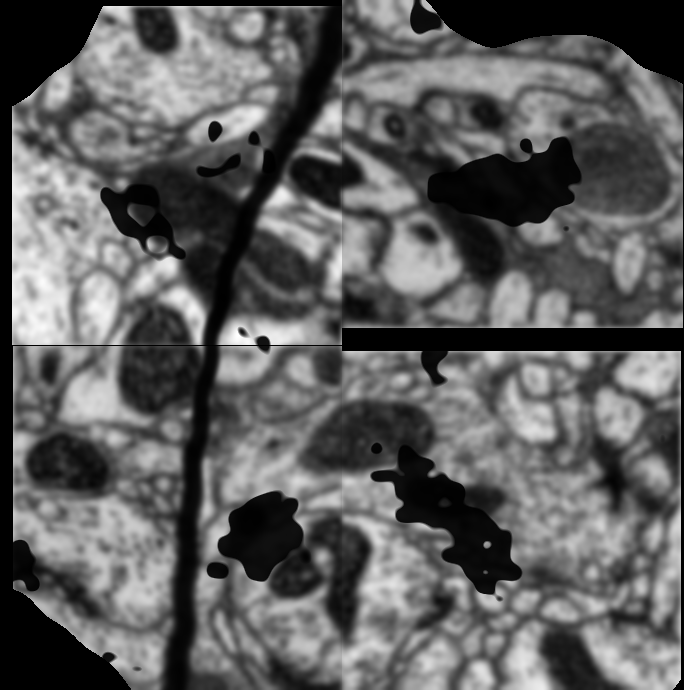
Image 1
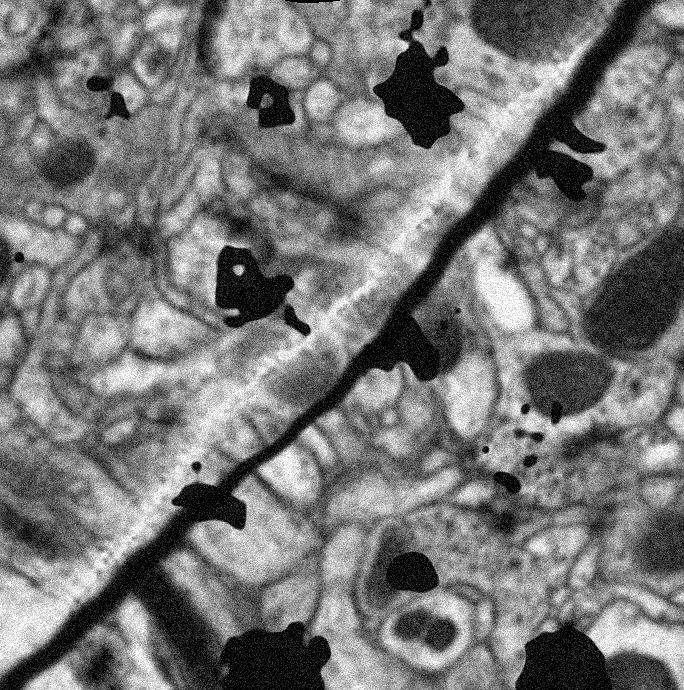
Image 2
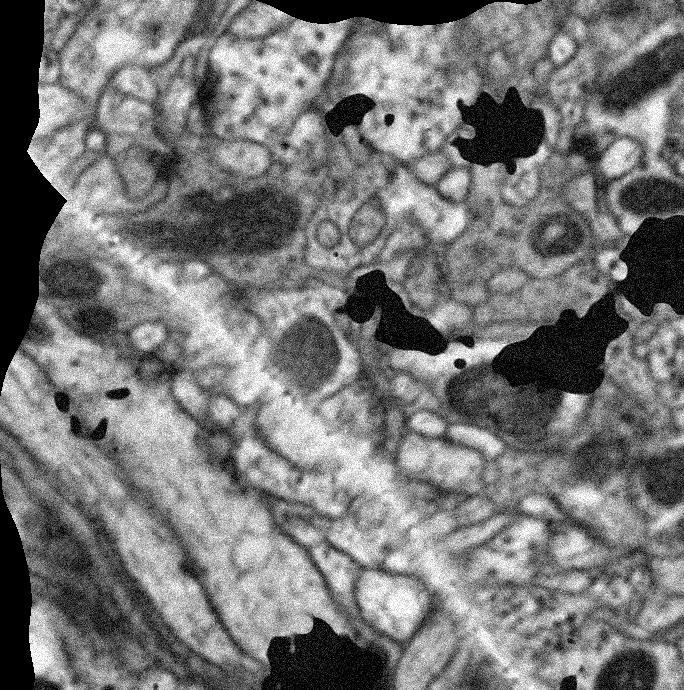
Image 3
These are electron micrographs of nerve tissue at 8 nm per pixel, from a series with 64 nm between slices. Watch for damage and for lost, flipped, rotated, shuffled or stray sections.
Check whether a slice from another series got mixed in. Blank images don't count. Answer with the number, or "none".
1

